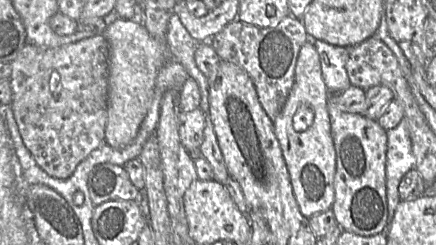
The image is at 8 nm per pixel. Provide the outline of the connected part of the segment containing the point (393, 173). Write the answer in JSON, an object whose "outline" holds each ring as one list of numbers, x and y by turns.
{"outline":[[404,118,396,127,387,130,386,135,385,172,389,225,401,201,398,191,399,183,409,170,415,168,415,156,412,151,407,121]]}

